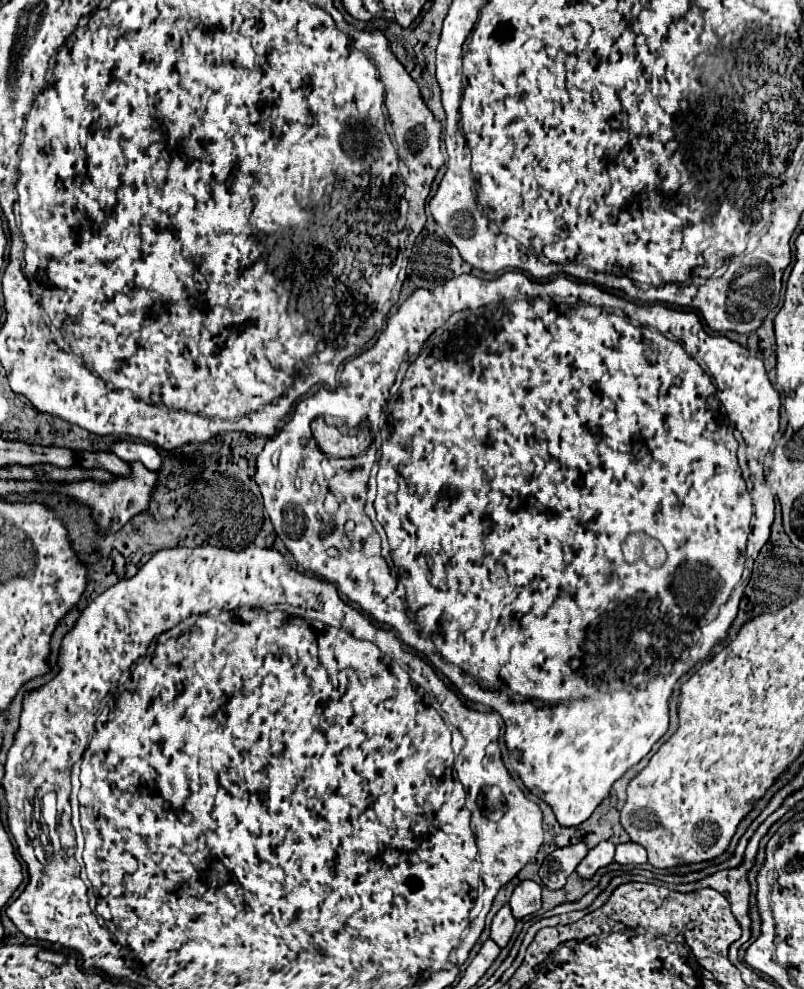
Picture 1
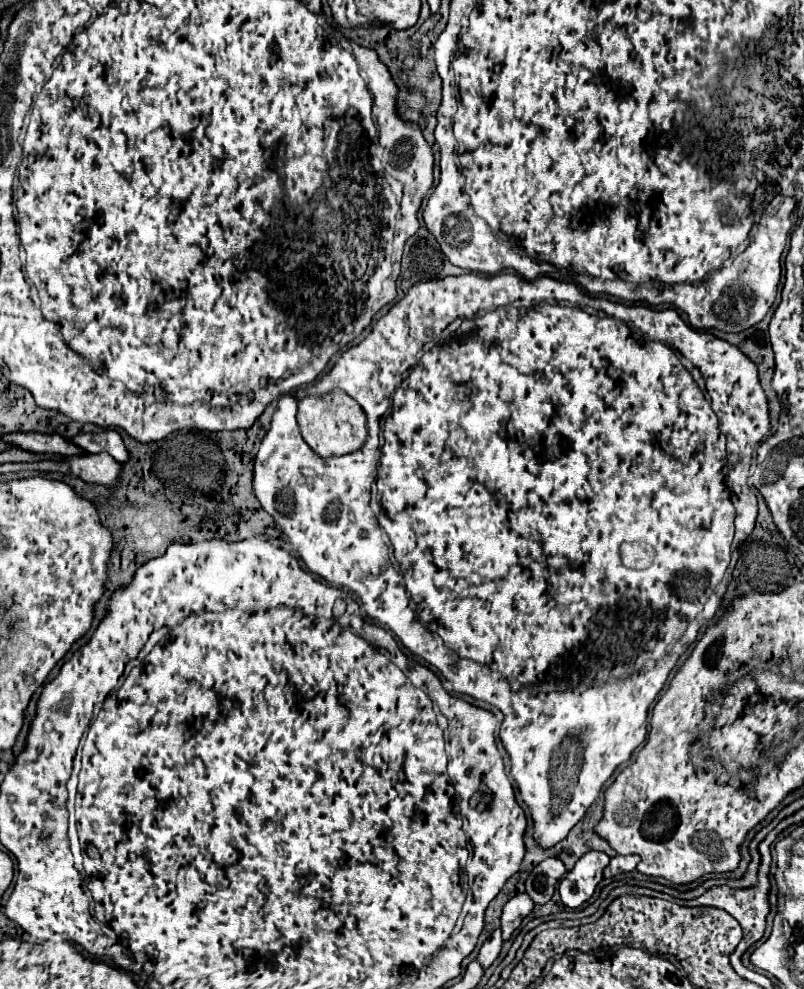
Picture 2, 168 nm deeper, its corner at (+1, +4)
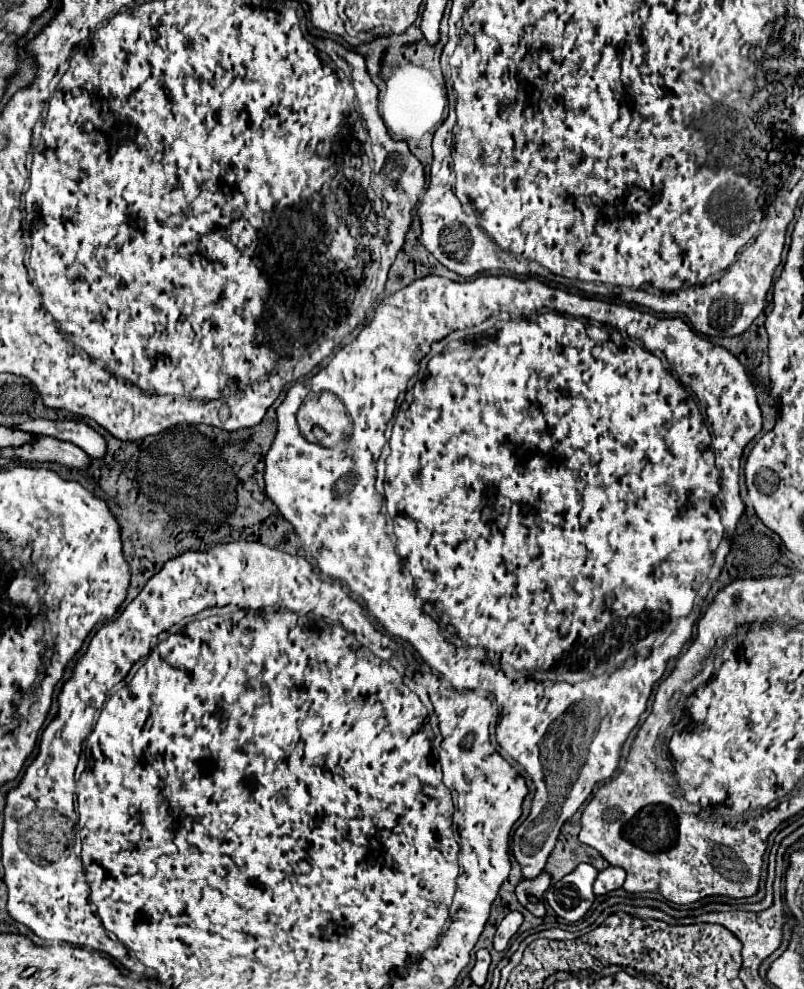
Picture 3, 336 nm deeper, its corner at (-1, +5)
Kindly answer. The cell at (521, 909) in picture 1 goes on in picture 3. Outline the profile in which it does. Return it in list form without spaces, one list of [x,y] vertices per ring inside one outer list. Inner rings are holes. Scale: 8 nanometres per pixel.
[[[510,911],[510,913],[502,919],[502,923],[498,925],[498,931],[496,931],[496,935],[494,935],[494,949],[504,951],[504,949],[508,947],[510,939],[512,939],[512,935],[520,929],[522,921],[524,921],[524,915],[522,915],[520,911]]]

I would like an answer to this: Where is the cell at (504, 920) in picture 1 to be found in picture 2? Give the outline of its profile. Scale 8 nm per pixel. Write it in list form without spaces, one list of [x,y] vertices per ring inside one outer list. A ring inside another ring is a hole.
[[[494,930],[494,932],[492,932],[492,936],[482,944],[482,948],[480,948],[480,952],[478,952],[478,958],[476,958],[484,970],[486,970],[486,968],[490,968],[490,964],[498,958],[500,948],[502,948],[500,930]]]

